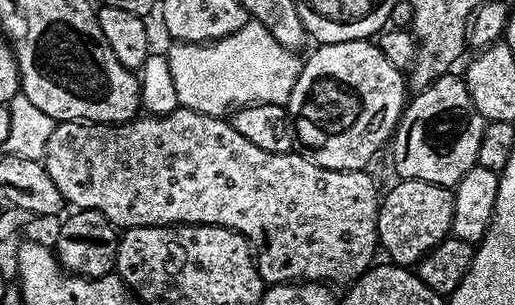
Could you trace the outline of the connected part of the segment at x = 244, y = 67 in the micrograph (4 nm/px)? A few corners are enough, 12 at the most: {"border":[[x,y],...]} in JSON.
{"border":[[261,23],[166,51],[181,107],[287,104],[301,60]]}

